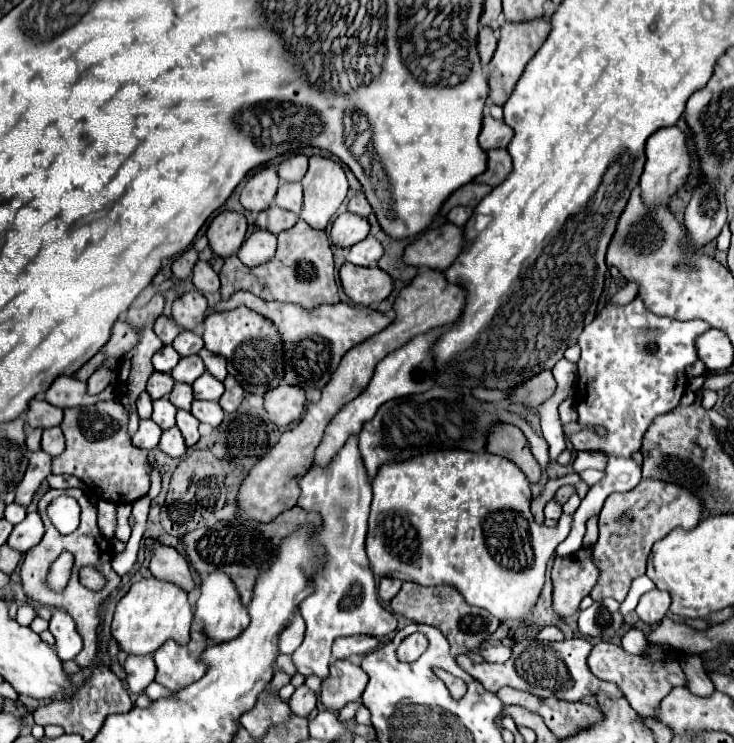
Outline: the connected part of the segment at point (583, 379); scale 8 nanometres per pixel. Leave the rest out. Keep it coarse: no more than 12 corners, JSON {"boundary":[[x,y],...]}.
{"boundary":[[609,303],[579,335],[579,451],[631,457],[705,321]]}

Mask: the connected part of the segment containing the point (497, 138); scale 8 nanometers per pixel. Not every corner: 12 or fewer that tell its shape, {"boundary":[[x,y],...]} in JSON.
{"boundary":[[485,115],[481,149],[505,149],[513,139],[509,125]]}

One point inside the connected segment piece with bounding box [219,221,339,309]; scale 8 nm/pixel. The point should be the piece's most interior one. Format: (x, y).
(302, 272)

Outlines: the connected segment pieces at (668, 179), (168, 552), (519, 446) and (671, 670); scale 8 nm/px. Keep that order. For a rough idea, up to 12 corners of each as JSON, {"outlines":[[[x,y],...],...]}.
{"outlines":[[[663,127],[647,139],[639,181],[649,209],[669,205],[691,173],[687,135]],[[145,539],[153,551],[149,571],[187,593],[195,583],[177,549]],[[501,425],[489,435],[489,453],[511,459],[531,483],[541,467],[527,437],[515,425]],[[601,641],[587,659],[641,717],[685,675],[677,661],[651,661]]]}

